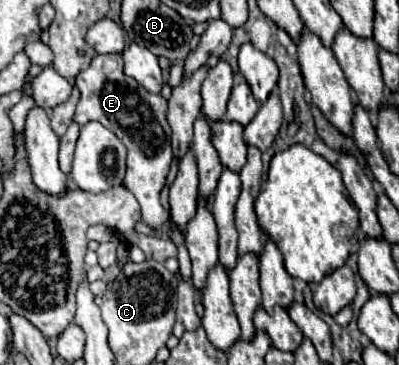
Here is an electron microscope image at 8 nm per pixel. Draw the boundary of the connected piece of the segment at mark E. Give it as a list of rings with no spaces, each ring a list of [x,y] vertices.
[[[98,54],[94,56],[94,60],[90,62],[88,68],[84,68],[78,76],[76,76],[76,86],[80,88],[82,96],[80,102],[76,106],[76,114],[74,120],[84,126],[86,122],[100,122],[104,124],[108,130],[112,130],[128,148],[128,170],[126,170],[126,178],[124,178],[124,186],[136,196],[136,200],[142,206],[142,222],[148,224],[152,230],[162,228],[168,222],[168,212],[162,208],[160,204],[160,190],[166,184],[166,176],[170,172],[170,162],[174,158],[172,148],[170,148],[170,126],[166,122],[166,100],[160,94],[152,94],[146,92],[146,88],[142,88],[134,78],[126,76],[122,70],[122,56],[120,54]]]

